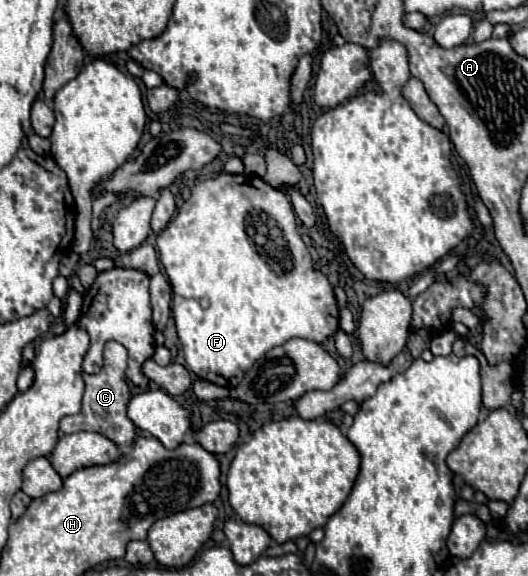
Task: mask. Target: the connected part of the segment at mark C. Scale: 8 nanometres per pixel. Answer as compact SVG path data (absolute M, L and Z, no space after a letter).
M109 340L105 344L103 351L103 368L97 374L83 374L85 380L85 394L83 394L83 408L79 414L65 416L61 420L61 432L73 434L81 430L89 432L99 432L113 440L121 448L129 448L135 440L137 428L135 424L127 418L127 404L131 398L131 388L125 380L125 370L127 370L128 352L119 342Z

